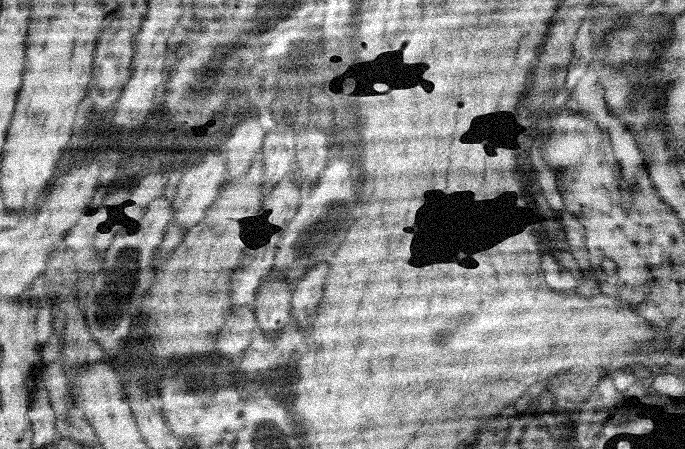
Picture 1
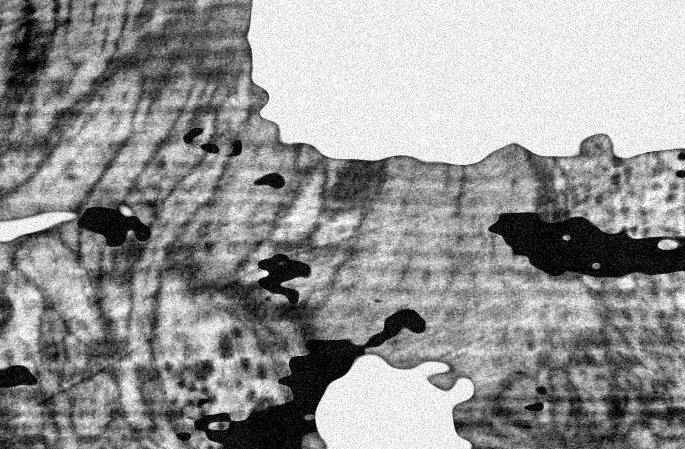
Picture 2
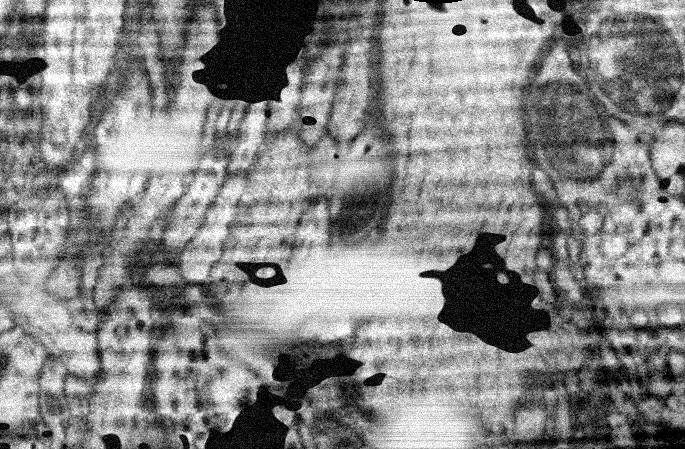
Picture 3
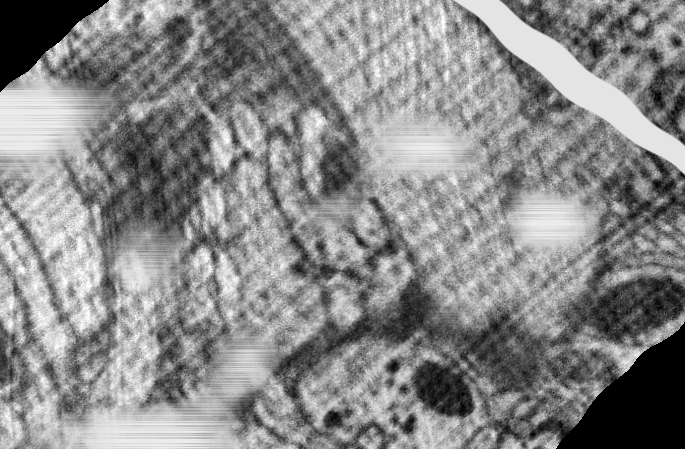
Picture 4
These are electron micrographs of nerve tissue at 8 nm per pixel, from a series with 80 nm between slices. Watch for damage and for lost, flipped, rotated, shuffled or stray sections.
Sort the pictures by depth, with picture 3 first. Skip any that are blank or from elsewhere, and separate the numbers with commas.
3, 2, 4, 1

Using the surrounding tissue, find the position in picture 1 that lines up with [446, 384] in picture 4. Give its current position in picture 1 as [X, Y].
[279, 448]

